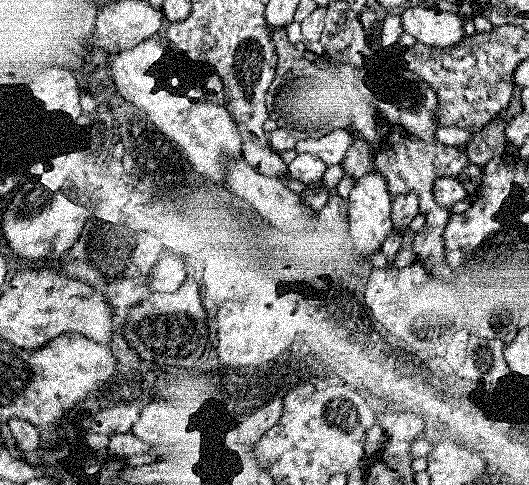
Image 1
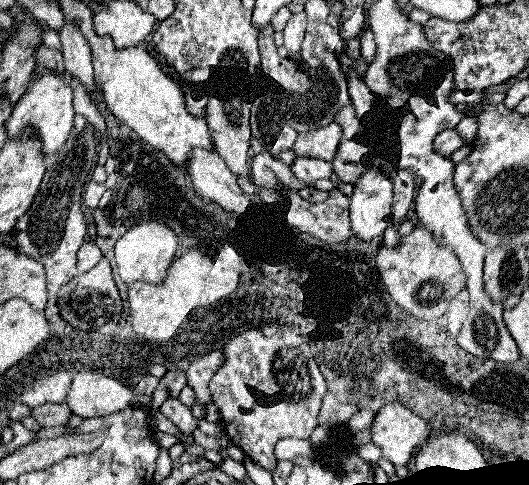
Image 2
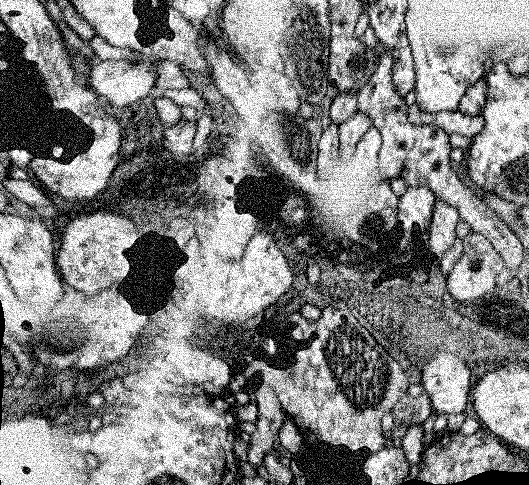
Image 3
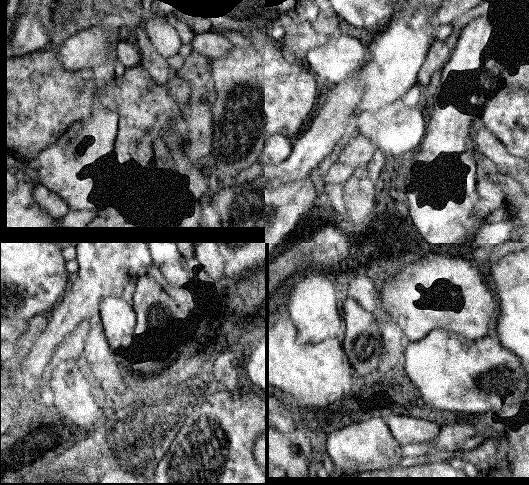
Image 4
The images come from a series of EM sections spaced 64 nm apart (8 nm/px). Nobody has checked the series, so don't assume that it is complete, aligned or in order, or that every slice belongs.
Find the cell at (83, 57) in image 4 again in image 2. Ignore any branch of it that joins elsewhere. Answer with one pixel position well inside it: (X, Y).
(455, 5)

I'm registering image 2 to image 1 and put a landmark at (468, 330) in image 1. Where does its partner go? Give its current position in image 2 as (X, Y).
(476, 297)

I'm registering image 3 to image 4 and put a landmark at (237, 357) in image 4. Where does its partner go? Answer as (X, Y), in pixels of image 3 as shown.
(299, 267)

